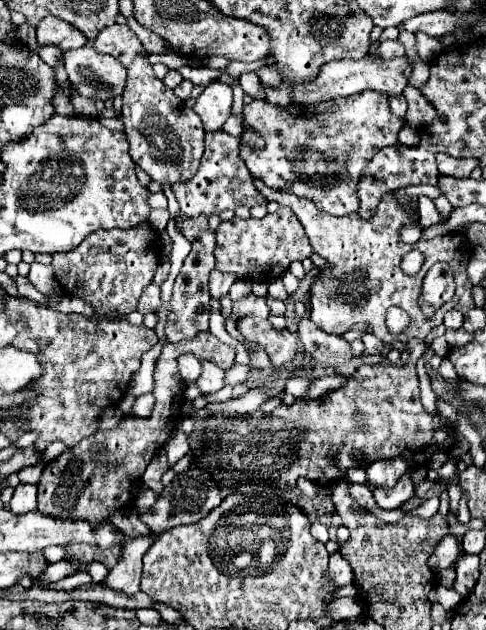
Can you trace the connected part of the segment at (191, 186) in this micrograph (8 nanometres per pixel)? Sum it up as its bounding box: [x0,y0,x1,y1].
[171,131,267,217]

